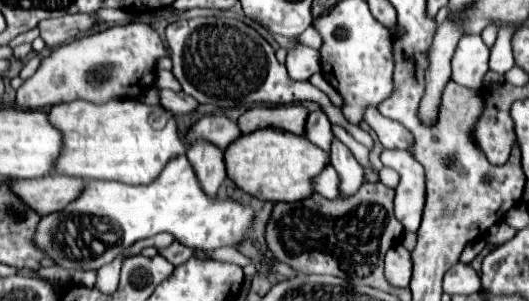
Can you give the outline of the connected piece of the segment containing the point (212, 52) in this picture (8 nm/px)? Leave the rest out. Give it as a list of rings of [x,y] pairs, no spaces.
[[[191,18],[177,20],[167,26],[167,44],[173,60],[173,74],[181,82],[183,92],[193,96],[197,102],[207,102],[223,108],[245,106],[253,102],[269,102],[269,104],[293,104],[303,100],[313,100],[321,104],[333,124],[343,126],[357,142],[365,144],[369,150],[373,148],[371,136],[359,126],[345,120],[341,110],[329,100],[325,92],[315,88],[311,82],[293,82],[287,76],[283,64],[277,62],[275,50],[269,42],[251,26],[237,18]]]

